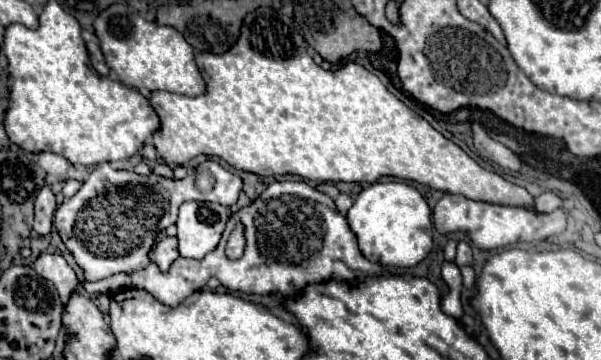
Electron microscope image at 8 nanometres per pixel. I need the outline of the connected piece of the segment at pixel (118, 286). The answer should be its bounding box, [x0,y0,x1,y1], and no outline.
[82,273,130,293]

